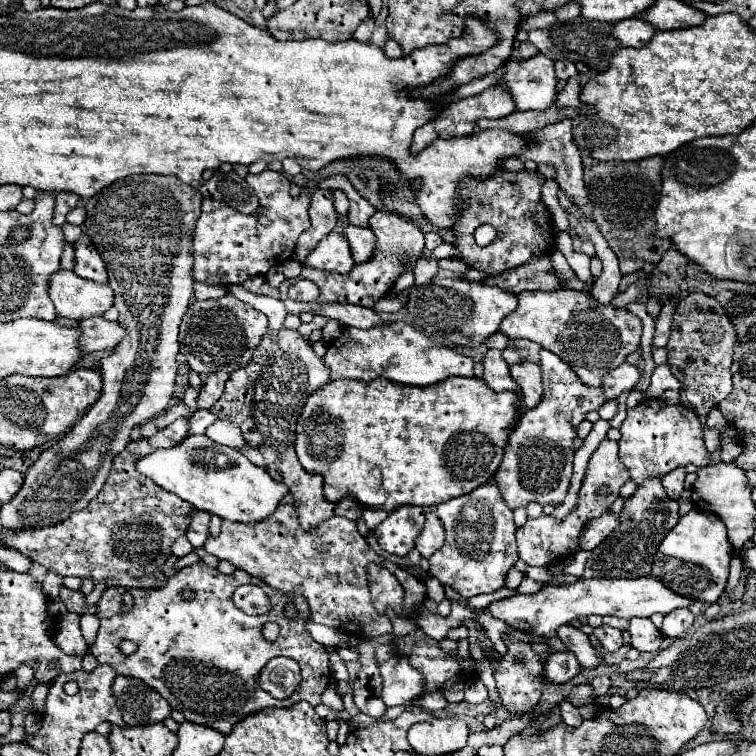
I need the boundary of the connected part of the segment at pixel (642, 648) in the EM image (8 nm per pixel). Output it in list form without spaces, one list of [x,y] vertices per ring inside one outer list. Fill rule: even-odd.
[[[631,618],[629,620],[631,646],[639,652],[657,652],[663,642],[663,634],[653,626],[649,618]]]

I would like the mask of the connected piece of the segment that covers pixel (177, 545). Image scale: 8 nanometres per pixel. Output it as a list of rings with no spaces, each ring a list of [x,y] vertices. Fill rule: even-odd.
[[[179,536],[179,538],[173,542],[171,552],[173,552],[173,554],[179,558],[179,556],[185,556],[185,554],[193,552],[193,546],[187,542],[187,538],[185,538],[185,536]]]

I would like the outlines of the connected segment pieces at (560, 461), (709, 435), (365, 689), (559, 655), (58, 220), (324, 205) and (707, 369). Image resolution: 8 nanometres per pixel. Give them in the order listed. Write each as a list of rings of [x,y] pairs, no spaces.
[[[541,350],[539,366],[543,378],[541,402],[533,410],[523,410],[519,416],[509,436],[503,462],[493,476],[493,480],[499,484],[501,496],[513,510],[531,500],[539,502],[541,506],[563,502],[573,472],[571,442],[575,438],[575,428],[581,420],[585,420],[589,410],[597,410],[605,402],[601,388],[585,386],[573,368],[553,352]]]
[[[699,416],[698,419],[701,422],[703,438],[705,438],[705,448],[709,450],[709,454],[713,454],[715,450],[719,450],[719,436],[721,436],[721,434],[719,434],[717,430],[707,428],[706,416]]]
[[[387,634],[368,640],[361,640],[358,647],[361,670],[353,682],[353,700],[357,708],[369,716],[381,716],[387,706],[381,698],[381,676],[376,662],[375,647],[390,644],[394,635]]]
[[[571,650],[565,652],[551,652],[545,664],[545,678],[551,682],[567,682],[579,674],[579,662]]]
[[[57,192],[57,196],[55,196],[55,216],[53,216],[53,224],[55,226],[63,226],[67,212],[73,210],[75,206],[79,206],[79,200],[81,198],[77,194]]]
[[[317,188],[313,192],[309,216],[311,216],[311,228],[305,234],[301,234],[295,248],[295,260],[299,262],[305,262],[307,254],[311,254],[311,250],[321,242],[321,238],[333,232],[337,224],[337,212],[333,206],[333,190]]]
[[[689,292],[679,300],[673,314],[671,336],[665,346],[667,364],[671,366],[673,376],[681,382],[691,406],[697,406],[697,414],[707,414],[733,390],[729,370],[733,346],[735,330],[723,306],[715,298],[703,292]]]

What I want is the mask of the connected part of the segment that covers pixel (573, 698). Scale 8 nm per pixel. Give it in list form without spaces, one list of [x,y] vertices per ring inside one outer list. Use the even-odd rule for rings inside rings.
[[[581,684],[581,686],[575,686],[575,688],[571,690],[571,696],[569,696],[567,700],[569,700],[571,704],[575,704],[575,706],[583,706],[583,704],[591,704],[593,698],[595,698],[593,688],[591,688],[589,684]]]

